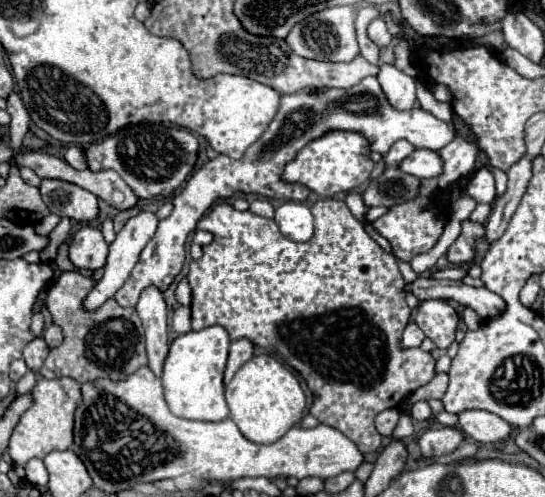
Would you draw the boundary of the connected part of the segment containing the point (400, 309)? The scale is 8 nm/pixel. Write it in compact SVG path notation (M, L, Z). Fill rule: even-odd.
M320 199L312 205L312 215L314 217L314 235L310 241L306 243L294 243L294 241L288 241L280 235L278 231L278 225L272 221L272 219L266 219L266 217L260 217L260 215L254 215L252 211L236 211L230 203L216 203L206 215L200 217L198 221L198 229L202 231L208 231L212 233L212 243L210 245L204 245L202 251L204 255L198 259L198 261L192 261L190 263L190 273L188 273L188 281L190 281L190 287L192 287L192 329L194 331L200 331L204 327L210 327L210 325L222 325L228 335L230 335L230 341L238 341L238 339L248 339L252 341L254 345L266 349L268 353L280 357L288 367L296 369L304 379L306 379L306 385L310 387L310 391L314 393L314 403L310 407L310 413L322 423L322 425L328 425L328 427L334 427L338 431L342 431L354 445L358 445L358 449L362 453L372 453L380 447L382 443L382 437L378 435L378 431L374 429L374 417L380 413L380 411L386 411L386 409L392 409L392 407L398 407L412 391L420 389L422 385L426 385L428 381L432 381L436 377L436 359L422 351L420 347L416 349L404 349L400 347L400 339L402 339L402 331L406 327L406 323L410 321L410 315L412 315L412 309L408 307L406 303L406 281L396 265L396 257L382 251L378 247L378 243L366 233L366 229L362 227L362 223L358 223L358 219L354 219L346 207L344 201L340 199Z

